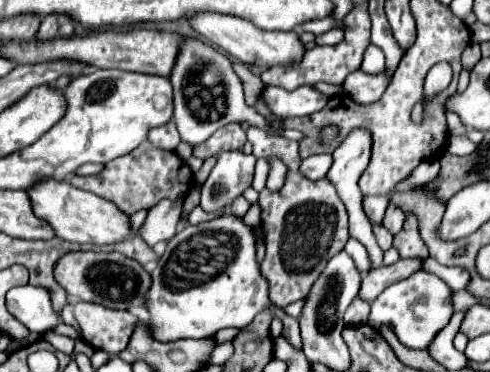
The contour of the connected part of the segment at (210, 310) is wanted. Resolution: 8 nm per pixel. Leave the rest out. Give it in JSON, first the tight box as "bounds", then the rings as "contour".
{"bounds":[147,213,302,348],"contour":[[[233,213],[183,227],[167,243],[167,251],[159,259],[151,277],[153,285],[147,293],[151,321],[147,321],[147,325],[159,341],[177,341],[187,337],[203,339],[225,327],[243,329],[259,311],[263,311],[263,307],[271,307],[271,313],[283,323],[283,337],[291,345],[302,348],[297,319],[289,317],[269,299],[269,285],[261,275],[261,265],[257,261],[253,227]]]}

